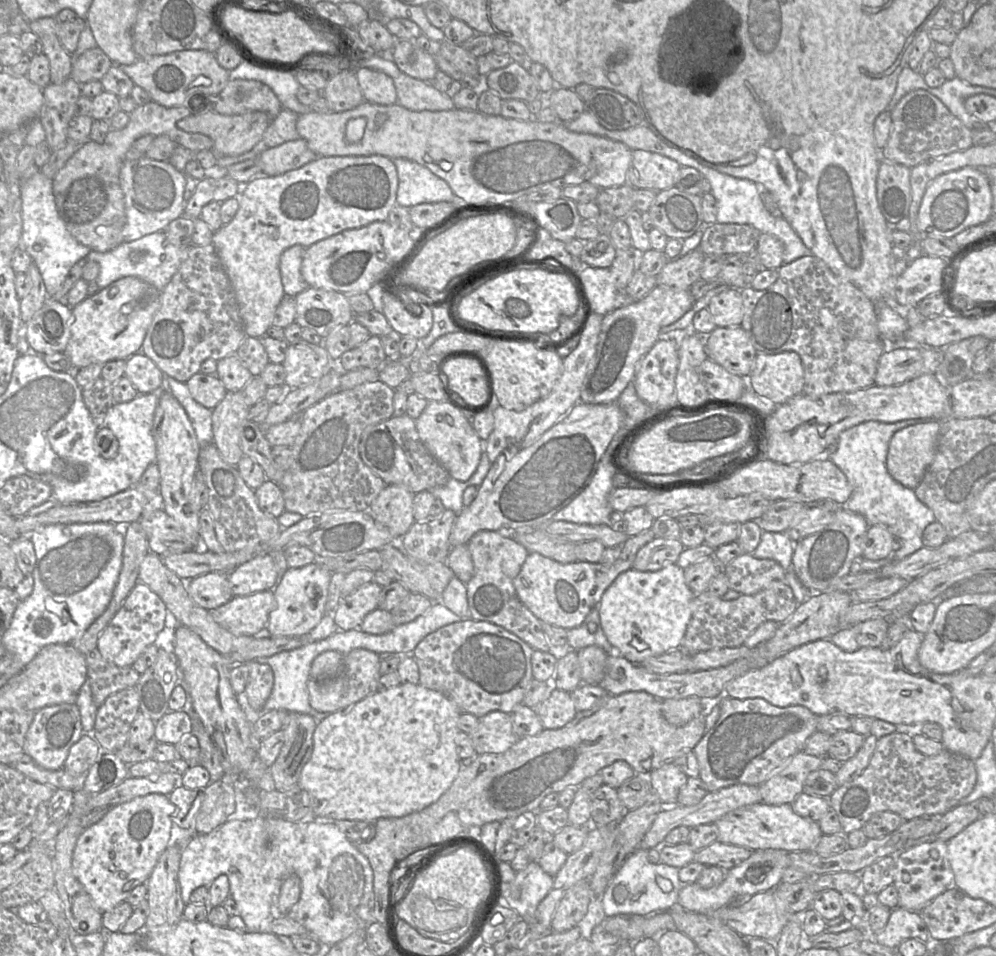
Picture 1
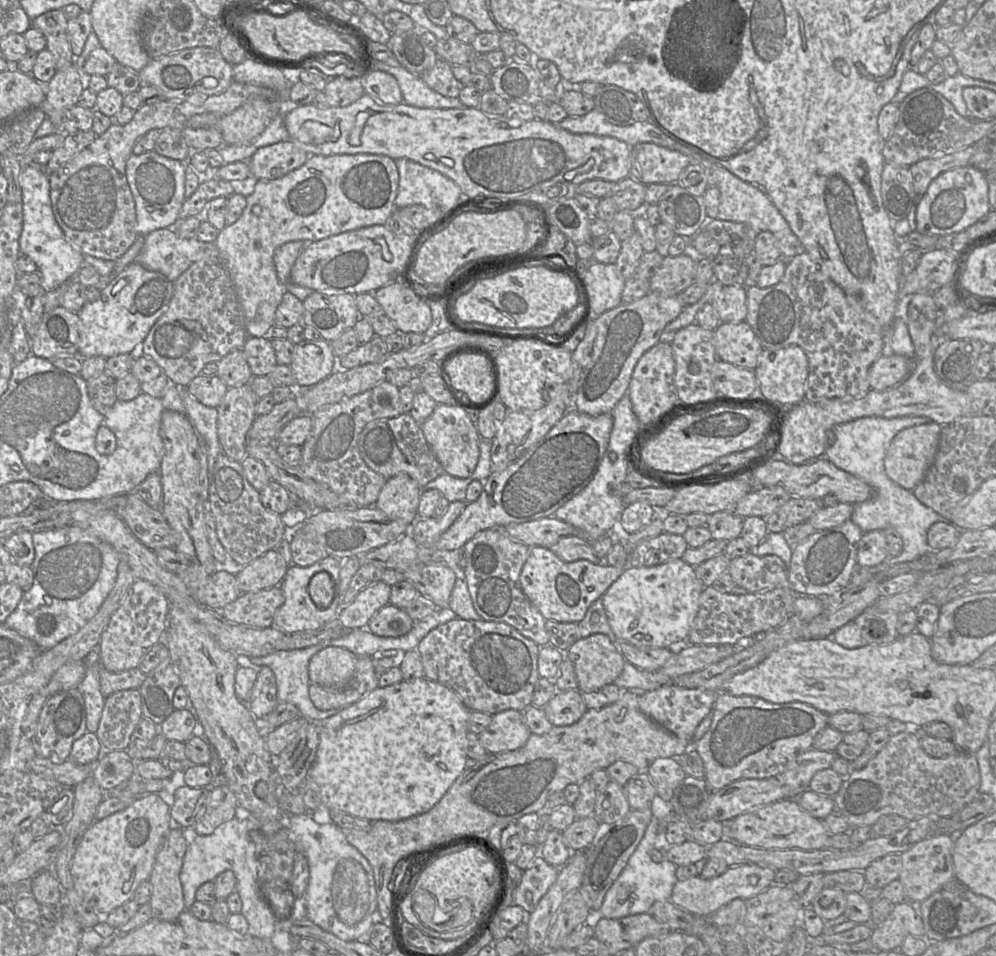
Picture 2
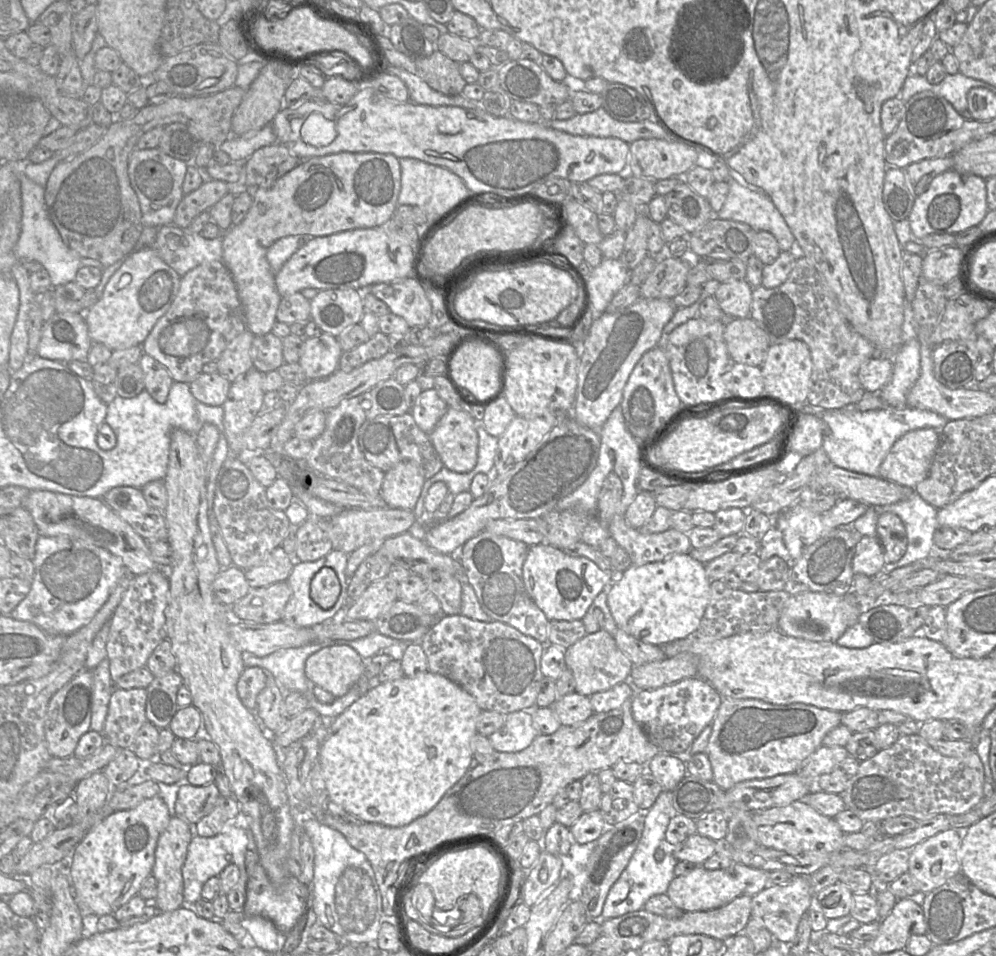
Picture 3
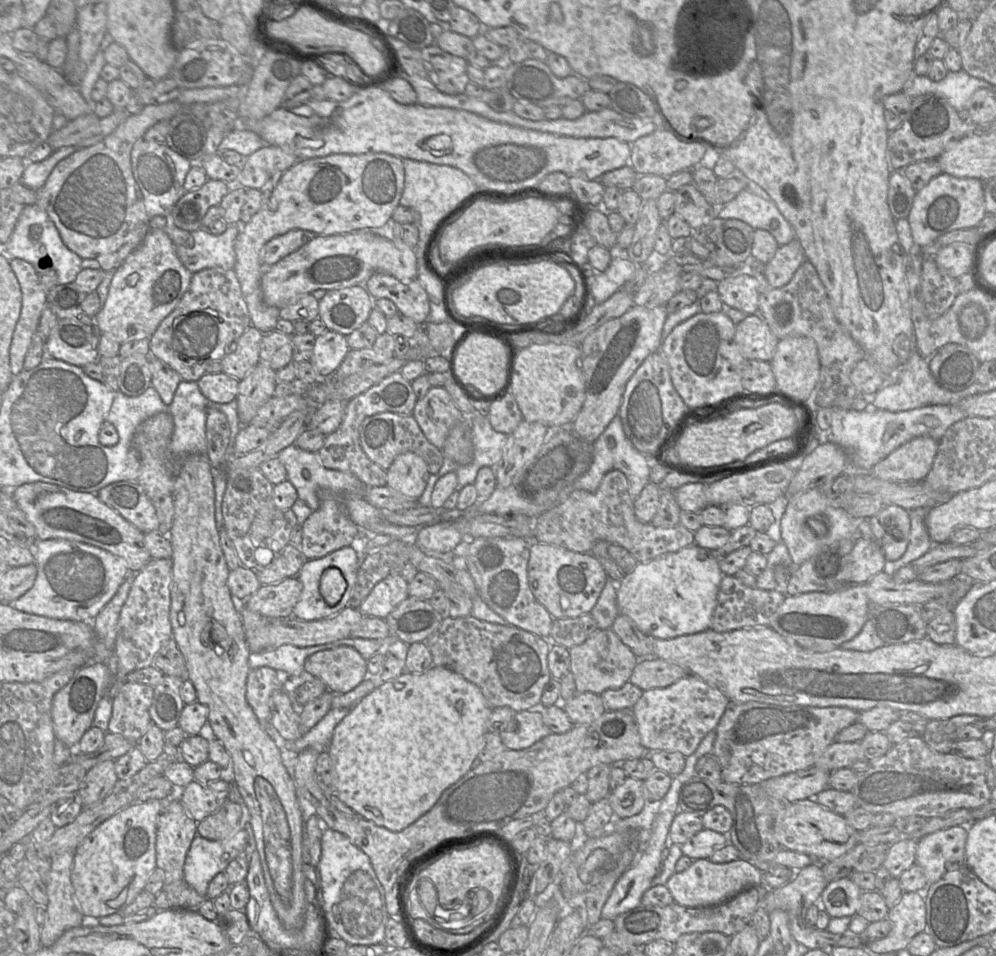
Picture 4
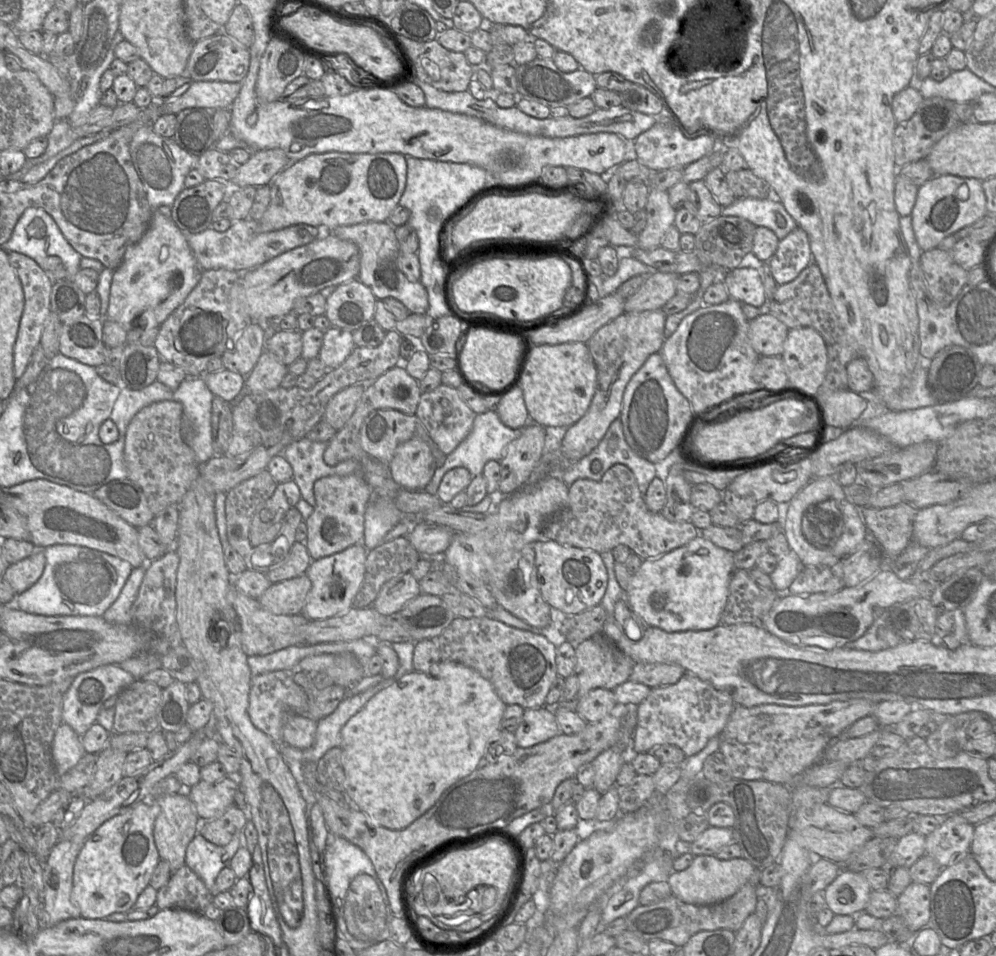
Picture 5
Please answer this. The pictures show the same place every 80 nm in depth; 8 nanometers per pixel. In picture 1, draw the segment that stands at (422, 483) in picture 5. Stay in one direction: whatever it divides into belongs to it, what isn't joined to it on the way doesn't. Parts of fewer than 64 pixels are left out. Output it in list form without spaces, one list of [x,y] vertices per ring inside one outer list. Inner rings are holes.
[[[386,485],[369,508],[371,515],[400,540],[415,522],[413,499],[416,493],[400,485]]]

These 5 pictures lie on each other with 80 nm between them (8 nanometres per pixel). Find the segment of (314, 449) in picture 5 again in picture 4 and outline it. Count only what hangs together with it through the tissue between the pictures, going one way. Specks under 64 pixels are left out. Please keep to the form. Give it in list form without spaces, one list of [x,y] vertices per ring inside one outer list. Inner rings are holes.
[[[295,444],[289,445],[277,454],[278,460],[285,467],[287,480],[295,487],[298,499],[303,501],[312,511],[319,508],[318,489],[330,489],[332,492],[342,493],[344,496],[363,497],[367,486],[355,475],[324,467],[320,461],[318,452],[305,451]]]

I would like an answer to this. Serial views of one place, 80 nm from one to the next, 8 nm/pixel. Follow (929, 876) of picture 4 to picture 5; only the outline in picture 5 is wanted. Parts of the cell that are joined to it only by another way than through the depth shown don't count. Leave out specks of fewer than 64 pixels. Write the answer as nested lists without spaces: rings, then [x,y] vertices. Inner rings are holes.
[[[947,816],[933,832],[925,836],[925,854],[945,868],[953,854],[970,852],[974,825],[959,816]]]

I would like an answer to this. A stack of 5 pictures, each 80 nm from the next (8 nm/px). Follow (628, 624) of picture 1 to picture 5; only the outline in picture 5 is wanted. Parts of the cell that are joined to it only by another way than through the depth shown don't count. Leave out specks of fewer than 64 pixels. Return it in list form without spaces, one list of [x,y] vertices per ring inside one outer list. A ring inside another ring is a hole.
[[[699,534],[679,548],[643,560],[631,577],[624,599],[648,627],[657,627],[666,632],[710,630],[720,624],[730,579],[735,571],[734,553],[716,546]]]

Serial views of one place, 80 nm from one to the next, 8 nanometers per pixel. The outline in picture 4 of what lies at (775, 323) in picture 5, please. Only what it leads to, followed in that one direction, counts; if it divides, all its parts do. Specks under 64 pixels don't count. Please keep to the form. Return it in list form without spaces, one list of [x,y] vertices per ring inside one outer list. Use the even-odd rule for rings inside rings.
[[[752,314],[736,324],[734,342],[745,359],[770,362],[779,339],[759,314]]]

